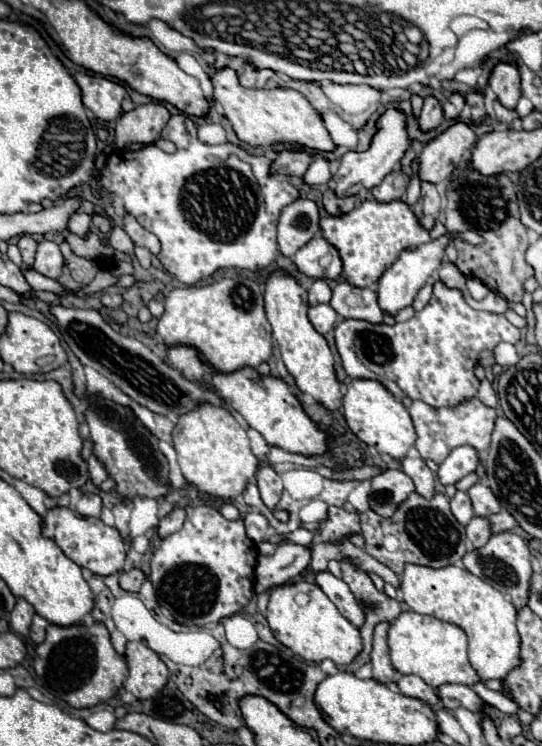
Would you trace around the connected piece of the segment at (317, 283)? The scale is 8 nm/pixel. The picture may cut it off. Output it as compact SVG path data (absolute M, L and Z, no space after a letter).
M314 280L310 292L308 292L308 304L310 306L316 306L316 304L328 304L330 302L330 296L332 296L332 290L330 286L326 284L326 280Z

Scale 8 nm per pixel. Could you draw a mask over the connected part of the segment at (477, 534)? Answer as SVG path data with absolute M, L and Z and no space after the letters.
M472 518L470 524L466 526L466 536L474 548L482 548L488 542L488 538L492 536L492 532L488 528L488 520L486 518Z

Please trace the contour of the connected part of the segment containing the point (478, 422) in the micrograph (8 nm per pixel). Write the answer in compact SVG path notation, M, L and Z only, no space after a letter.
M478 398L472 400L464 400L458 406L444 406L444 408L432 408L422 400L414 400L410 406L410 418L414 422L418 440L416 440L416 448L420 452L420 456L424 460L434 460L436 464L440 464L450 450L458 448L458 446L472 446L478 454L482 454L484 450L488 450L490 446L490 434L494 430L494 420L498 416L498 412L494 408L484 406Z

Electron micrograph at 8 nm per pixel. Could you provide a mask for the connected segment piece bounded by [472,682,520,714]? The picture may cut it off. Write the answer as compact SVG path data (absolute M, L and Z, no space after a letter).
M476 682L474 686L472 686L490 706L494 706L494 708L498 708L500 712L504 712L504 714L516 714L516 710L520 708L516 702L512 702L512 700L508 700L506 696L502 696L502 694L498 694L498 692L494 692L494 690L490 690L490 688L486 688L486 684L484 682Z

